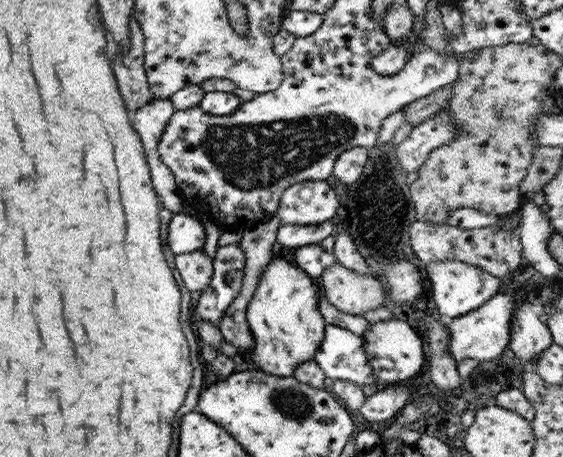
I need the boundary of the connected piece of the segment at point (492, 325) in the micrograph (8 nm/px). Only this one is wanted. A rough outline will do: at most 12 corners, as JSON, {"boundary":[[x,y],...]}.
{"boundary":[[496,293],[446,320],[454,361],[492,360],[510,340],[514,302]]}

